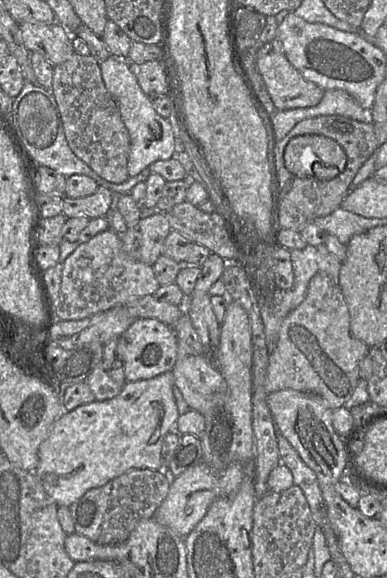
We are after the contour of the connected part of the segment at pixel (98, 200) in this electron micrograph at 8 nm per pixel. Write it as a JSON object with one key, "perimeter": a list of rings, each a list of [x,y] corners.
{"perimeter":[[[98,186],[96,191],[89,196],[79,198],[64,196],[61,201],[61,210],[65,217],[102,217],[108,211],[111,200],[112,192],[103,186]]]}

